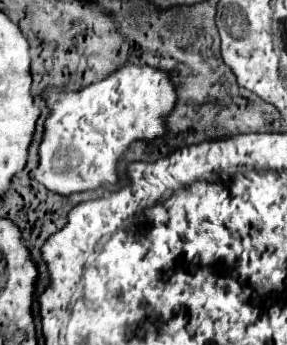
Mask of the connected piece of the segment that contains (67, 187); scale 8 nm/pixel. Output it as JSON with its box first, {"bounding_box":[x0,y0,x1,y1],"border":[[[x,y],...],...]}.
{"bounding_box":[30,65,176,195],"border":[[[124,65],[104,81],[88,85],[78,93],[46,89],[44,97],[52,113],[40,143],[40,167],[30,175],[60,195],[116,183],[118,157],[122,157],[126,147],[136,139],[146,139],[154,145],[160,143],[166,133],[164,117],[176,103],[170,75],[148,65]]]}

